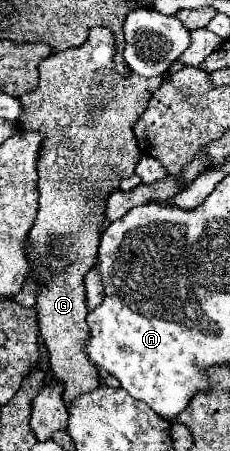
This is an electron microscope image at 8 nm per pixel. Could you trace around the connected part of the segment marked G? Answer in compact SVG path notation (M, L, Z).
M94 27L90 37L82 47L70 47L66 51L58 51L48 55L40 63L40 85L36 91L20 97L24 113L18 121L22 131L42 131L48 141L44 141L38 159L38 191L40 191L40 207L34 227L30 229L30 257L50 259L56 257L68 263L60 271L50 271L50 267L38 273L38 327L40 337L44 339L50 351L50 367L52 377L64 383L64 401L70 405L82 393L90 393L100 387L98 367L90 361L86 353L86 343L90 339L90 329L86 323L88 307L84 301L84 277L96 265L102 227L106 223L106 201L110 193L114 193L124 177L130 177L142 157L132 127L136 119L148 105L148 99L154 89L162 83L162 77L144 79L132 73L130 77L122 77L114 63L114 35L106 27Z

